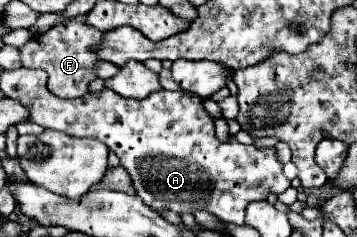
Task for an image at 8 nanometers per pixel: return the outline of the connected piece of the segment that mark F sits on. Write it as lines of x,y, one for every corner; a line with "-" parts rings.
76,19
56,23
44,35
32,37
20,51
22,51
22,65
30,69
44,69
48,73
48,89
56,97
80,97
88,93
88,85
98,77
98,53
96,47
104,43
104,33
80,23

